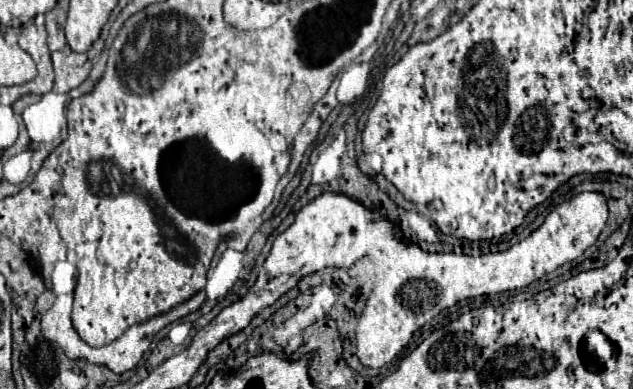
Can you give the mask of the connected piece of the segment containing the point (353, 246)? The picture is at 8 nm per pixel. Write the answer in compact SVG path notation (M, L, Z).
M322 193L296 215L296 221L282 235L276 237L266 261L282 261L282 273L280 267L272 267L272 291L256 293L254 301L242 307L242 321L240 325L228 323L228 337L246 329L264 307L278 301L306 275L324 267L350 267L354 261L368 255L388 273L388 281L376 281L376 291L368 297L356 327L356 355L362 365L380 369L402 352L416 329L432 321L440 311L462 299L527 287L532 281L538 281L550 271L580 257L596 243L606 225L606 217L608 205L602 193L580 193L558 205L530 237L512 245L508 251L468 257L454 253L426 253L418 245L402 241L400 229L380 213L366 209L346 195Z

